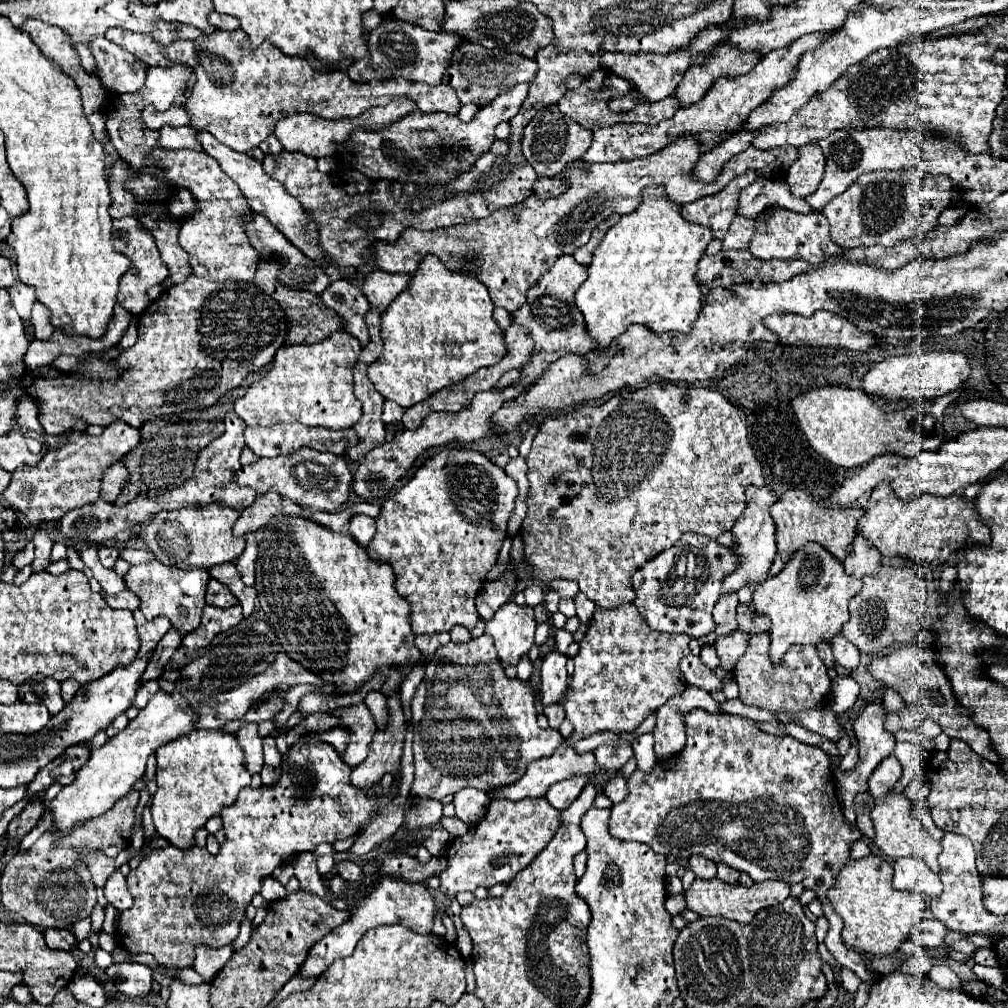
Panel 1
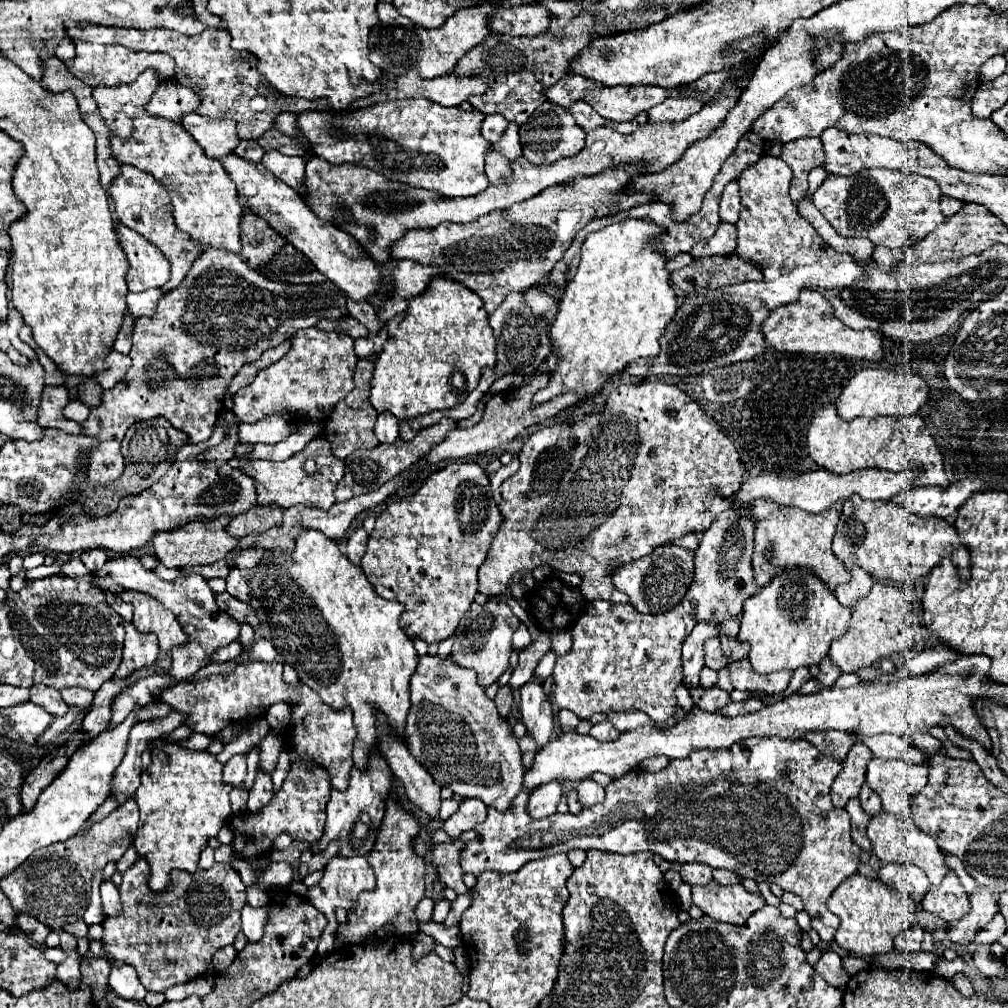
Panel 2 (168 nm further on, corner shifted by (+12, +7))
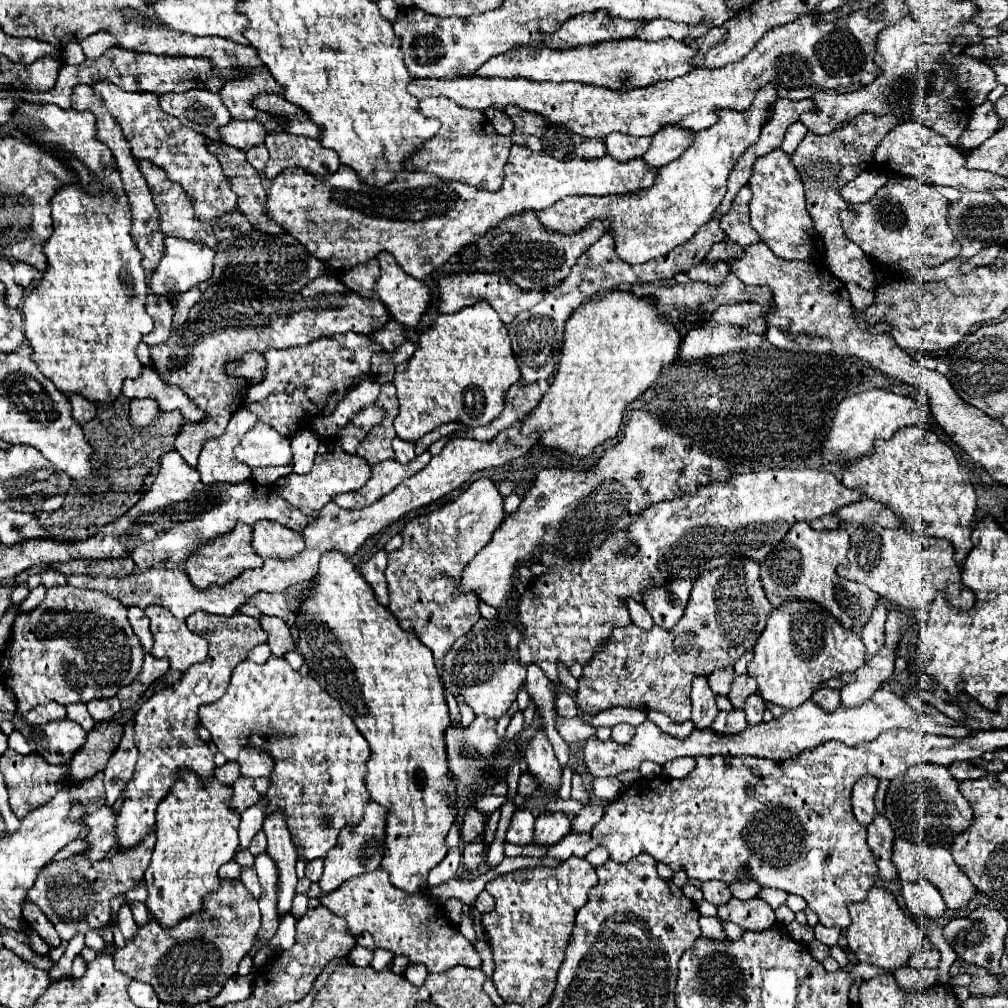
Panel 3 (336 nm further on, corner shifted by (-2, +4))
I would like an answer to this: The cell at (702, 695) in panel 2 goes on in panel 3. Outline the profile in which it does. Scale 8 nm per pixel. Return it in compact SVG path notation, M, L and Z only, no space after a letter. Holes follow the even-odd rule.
M752 695L752 697L748 697L746 699L746 703L744 703L744 713L746 713L746 719L748 719L748 723L750 725L754 725L754 723L760 723L762 721L762 713L764 713L764 701L762 701L762 697L760 695Z

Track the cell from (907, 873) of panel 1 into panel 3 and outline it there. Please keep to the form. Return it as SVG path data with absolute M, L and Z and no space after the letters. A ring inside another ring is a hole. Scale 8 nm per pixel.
M928 881L902 883L902 897L906 907L918 917L936 919L936 917L942 917L946 911L940 891Z

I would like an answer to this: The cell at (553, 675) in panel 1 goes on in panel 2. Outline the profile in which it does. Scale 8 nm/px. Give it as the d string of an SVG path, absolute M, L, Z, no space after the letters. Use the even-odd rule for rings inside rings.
M528 682L522 686L522 724L526 726L526 732L534 738L536 750L542 750L546 742L550 742L552 730L554 730L554 712L552 706L544 694L544 688L540 682Z

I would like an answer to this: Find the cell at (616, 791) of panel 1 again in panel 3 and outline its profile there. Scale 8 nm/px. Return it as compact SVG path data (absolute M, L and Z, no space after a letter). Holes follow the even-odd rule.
M596 803L586 805L586 807L582 807L582 811L574 817L572 829L580 831L580 833L586 833L586 829L594 827L594 825L602 819L602 815L604 815L604 807L602 807L602 805L596 805Z

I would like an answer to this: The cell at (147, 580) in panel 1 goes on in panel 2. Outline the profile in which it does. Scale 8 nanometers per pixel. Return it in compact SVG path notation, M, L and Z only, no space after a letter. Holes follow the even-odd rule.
M128 590L120 594L120 598L134 606L132 624L138 628L138 632L142 634L152 632L158 636L160 650L170 652L174 646L182 646L188 642L188 636L182 632L174 614L168 608L164 608L158 600L154 600L152 596Z

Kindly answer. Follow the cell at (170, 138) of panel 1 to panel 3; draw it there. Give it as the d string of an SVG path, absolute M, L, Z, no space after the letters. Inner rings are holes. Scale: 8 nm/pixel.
M230 121L228 125L220 127L218 133L226 145L232 145L242 151L248 151L256 145L262 145L264 137L266 137L264 127L256 121Z

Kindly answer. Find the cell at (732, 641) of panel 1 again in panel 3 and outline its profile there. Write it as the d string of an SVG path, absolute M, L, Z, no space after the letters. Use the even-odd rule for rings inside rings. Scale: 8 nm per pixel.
M732 665L712 671L712 675L708 677L708 681L710 681L710 687L712 687L714 695L728 695L732 677L734 677L734 667Z

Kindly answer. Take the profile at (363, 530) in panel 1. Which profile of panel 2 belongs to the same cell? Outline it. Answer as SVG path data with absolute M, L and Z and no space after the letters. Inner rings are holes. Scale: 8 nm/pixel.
M358 528L352 532L352 536L348 538L348 560L356 566L360 566L360 560L362 560L362 554L366 552L366 542L368 542L368 534L364 532L364 528Z

